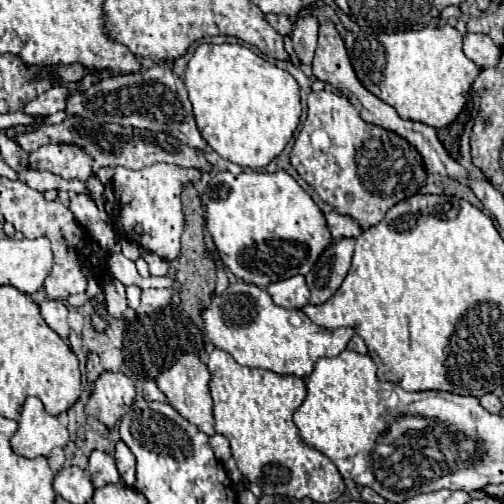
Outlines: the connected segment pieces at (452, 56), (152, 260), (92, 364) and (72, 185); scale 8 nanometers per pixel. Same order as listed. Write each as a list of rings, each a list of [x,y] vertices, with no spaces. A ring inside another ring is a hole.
[[[449,24],[401,34],[349,32],[345,38],[345,46],[357,78],[371,94],[393,106],[401,118],[417,120],[433,128],[445,128],[459,116],[467,102],[471,84],[479,74],[479,68],[475,68],[475,64],[471,64],[471,60],[463,54],[463,36]]]
[[[143,252],[143,258],[149,264],[149,272],[151,276],[167,276],[167,262],[159,256],[155,256],[153,252]]]
[[[89,354],[89,358],[87,358],[87,382],[95,382],[101,374],[103,374],[105,370],[103,370],[103,366],[101,366],[101,362],[99,362],[99,356],[97,354]]]
[[[25,170],[23,172],[23,178],[25,178],[25,184],[39,190],[39,192],[45,192],[45,190],[71,190],[71,192],[85,192],[85,184],[79,182],[79,180],[63,180],[63,178],[57,178],[53,176],[51,172],[37,172],[37,170]]]

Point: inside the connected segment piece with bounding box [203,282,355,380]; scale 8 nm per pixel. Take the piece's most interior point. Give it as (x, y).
(245, 322)

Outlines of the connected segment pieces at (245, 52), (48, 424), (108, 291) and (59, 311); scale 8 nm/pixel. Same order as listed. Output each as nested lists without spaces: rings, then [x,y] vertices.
[[[201,44],[183,78],[193,114],[205,142],[225,160],[247,168],[265,168],[293,136],[301,118],[295,78],[239,44]]]
[[[27,398],[21,410],[19,428],[11,438],[13,452],[25,458],[49,456],[55,446],[63,448],[67,442],[67,428],[55,416],[45,412],[39,398]]]
[[[111,278],[107,284],[103,284],[103,290],[105,290],[105,296],[107,296],[107,314],[111,318],[117,318],[119,322],[125,322],[127,316],[125,316],[125,310],[127,310],[127,298],[125,298],[125,286]]]
[[[45,300],[41,306],[41,316],[43,320],[49,324],[49,328],[53,328],[63,340],[69,338],[69,324],[67,324],[67,306],[59,300]]]

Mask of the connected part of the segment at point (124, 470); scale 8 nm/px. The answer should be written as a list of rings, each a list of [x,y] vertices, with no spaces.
[[[119,440],[115,444],[115,460],[117,460],[121,480],[127,486],[133,486],[133,482],[135,482],[135,456],[133,456],[133,452],[129,450],[129,446],[123,440]]]

